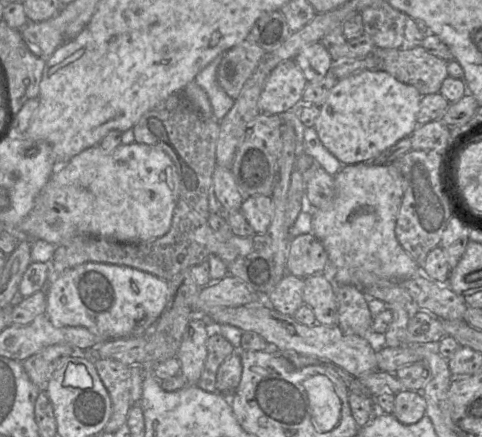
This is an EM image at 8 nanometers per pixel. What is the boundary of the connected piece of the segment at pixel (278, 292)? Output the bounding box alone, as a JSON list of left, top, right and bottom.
[264,274,305,316]

